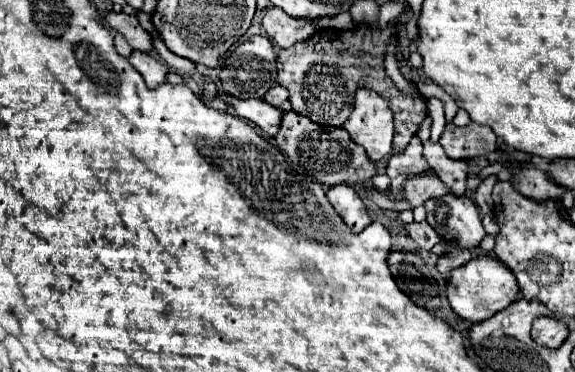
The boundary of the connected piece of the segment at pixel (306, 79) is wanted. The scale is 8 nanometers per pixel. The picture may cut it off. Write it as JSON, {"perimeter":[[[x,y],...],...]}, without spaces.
{"perimeter":[[[357,23],[353,29],[319,29],[307,41],[295,43],[279,51],[277,57],[277,83],[289,89],[289,103],[295,111],[305,113],[311,121],[319,125],[341,127],[351,115],[353,93],[359,87],[379,93],[393,111],[395,121],[395,147],[409,145],[411,137],[417,133],[421,121],[427,115],[427,101],[419,93],[403,95],[397,91],[393,81],[385,75],[383,55],[385,45],[393,35],[393,27],[377,29],[371,25]]]}

